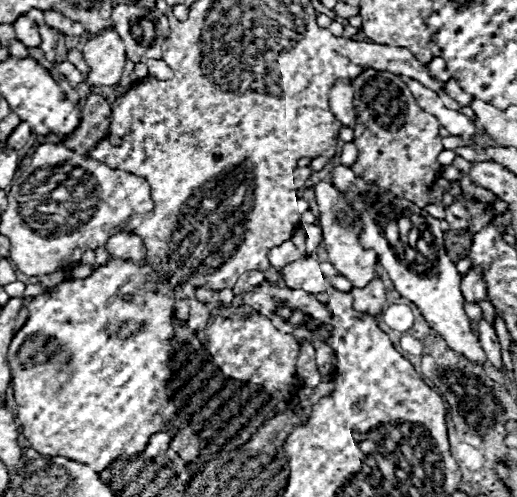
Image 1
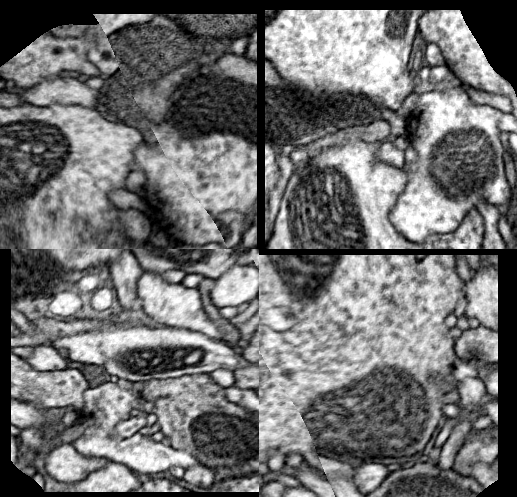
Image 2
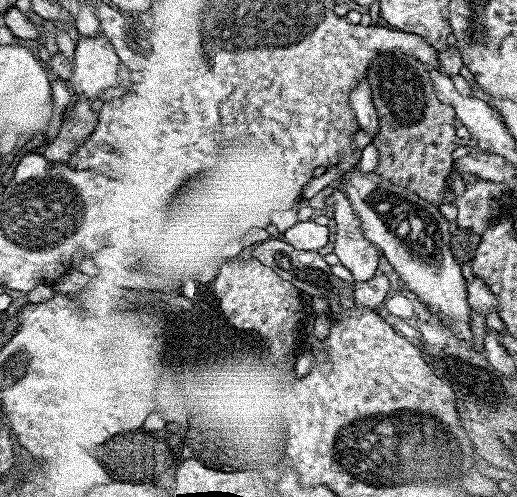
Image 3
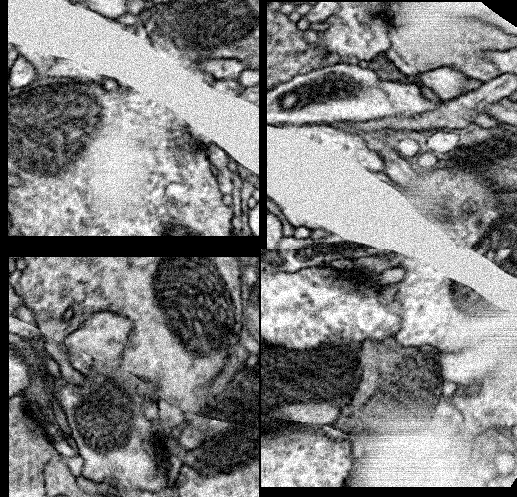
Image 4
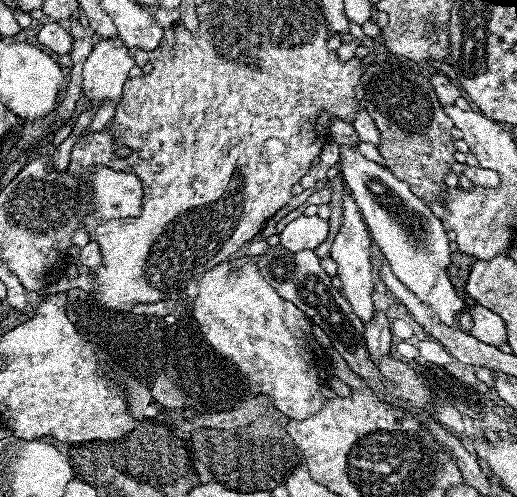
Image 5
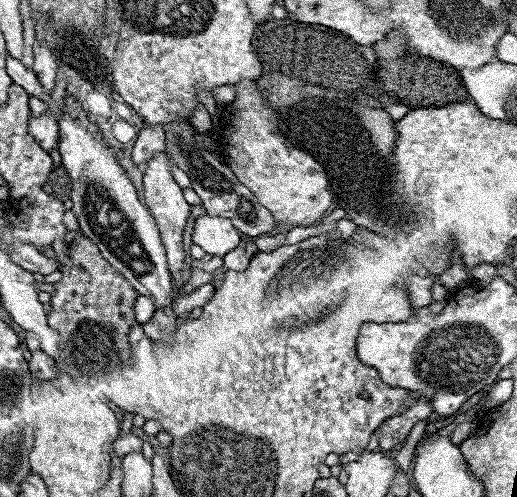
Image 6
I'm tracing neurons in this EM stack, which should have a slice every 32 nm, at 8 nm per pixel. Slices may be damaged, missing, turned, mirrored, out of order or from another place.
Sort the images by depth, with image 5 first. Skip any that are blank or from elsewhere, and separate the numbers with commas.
5, 4, 2, 6, 3, 1

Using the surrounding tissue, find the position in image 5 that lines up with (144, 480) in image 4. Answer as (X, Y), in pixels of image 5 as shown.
(24, 271)

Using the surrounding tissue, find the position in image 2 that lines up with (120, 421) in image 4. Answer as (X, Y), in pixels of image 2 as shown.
(447, 155)

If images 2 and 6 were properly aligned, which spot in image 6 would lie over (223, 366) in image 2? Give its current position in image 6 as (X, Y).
(152, 299)

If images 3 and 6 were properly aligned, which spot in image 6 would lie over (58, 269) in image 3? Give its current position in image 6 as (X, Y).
(462, 296)

